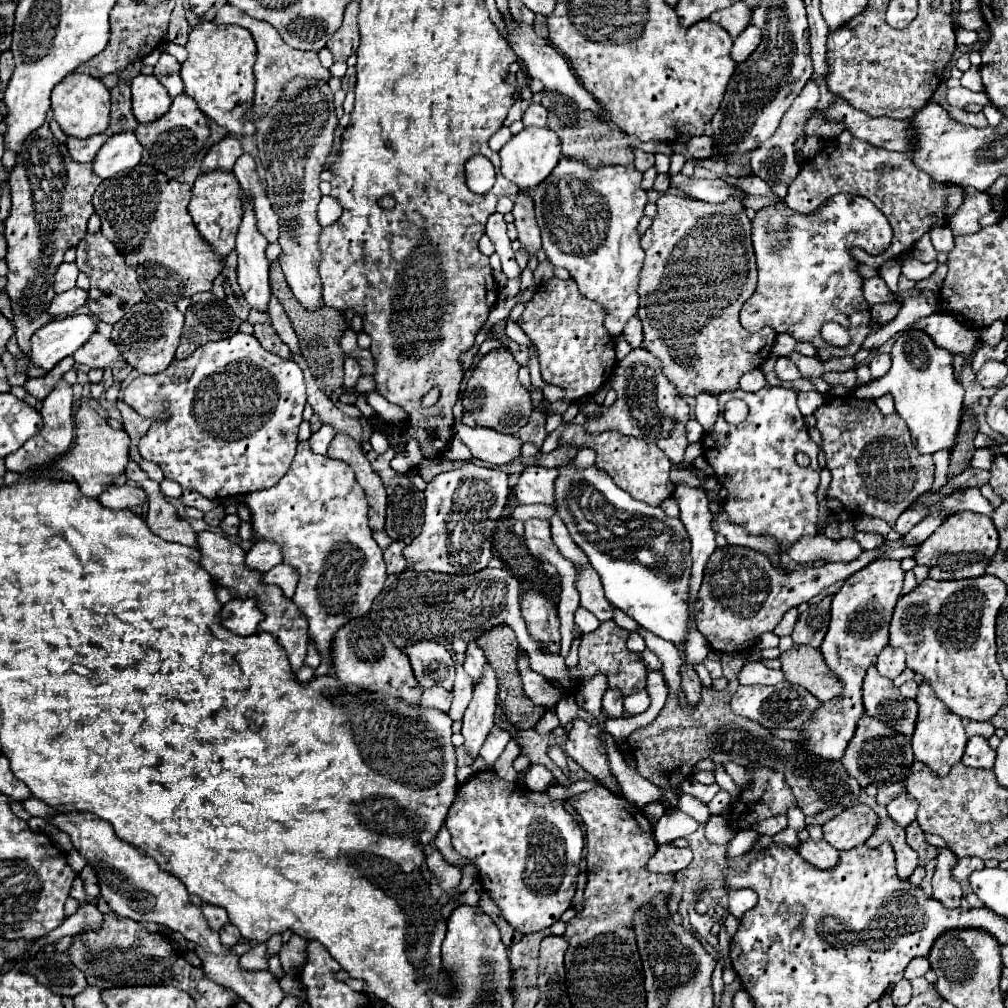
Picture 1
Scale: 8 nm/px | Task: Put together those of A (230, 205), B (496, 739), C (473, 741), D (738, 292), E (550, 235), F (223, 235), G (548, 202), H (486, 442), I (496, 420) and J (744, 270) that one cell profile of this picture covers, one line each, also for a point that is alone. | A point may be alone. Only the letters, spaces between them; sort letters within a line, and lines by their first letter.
A F
B
C
D J
E G
H
I

